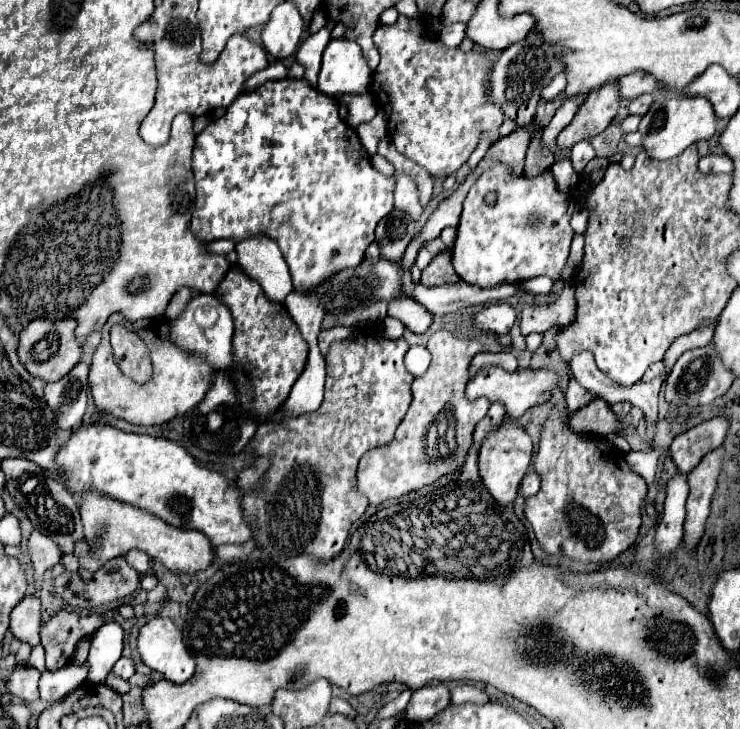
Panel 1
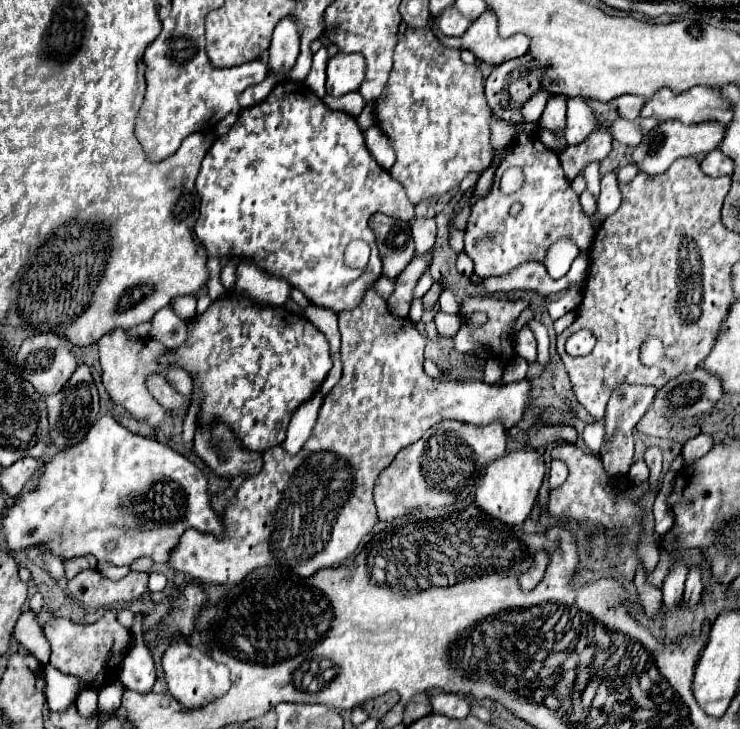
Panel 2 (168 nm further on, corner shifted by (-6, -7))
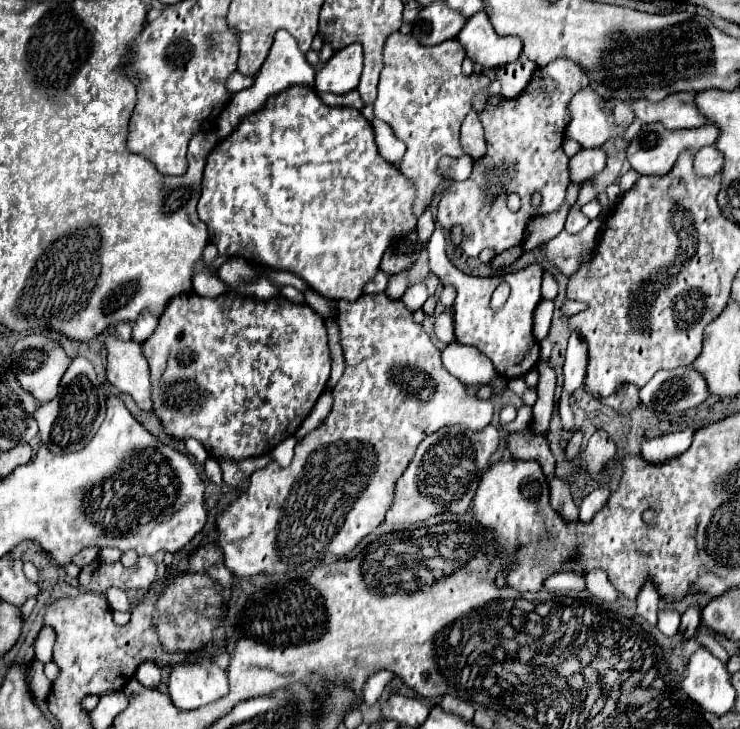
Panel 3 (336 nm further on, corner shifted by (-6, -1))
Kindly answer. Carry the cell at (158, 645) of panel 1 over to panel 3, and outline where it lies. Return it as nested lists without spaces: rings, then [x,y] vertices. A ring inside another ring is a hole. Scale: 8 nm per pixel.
[[[212,659],[180,663],[170,669],[168,693],[178,709],[196,709],[228,693],[226,671]]]

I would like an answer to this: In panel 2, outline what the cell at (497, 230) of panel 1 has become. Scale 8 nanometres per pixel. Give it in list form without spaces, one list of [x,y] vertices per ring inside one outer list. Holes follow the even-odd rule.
[[[538,131],[520,133],[514,137],[514,147],[510,147],[510,155],[502,159],[498,171],[494,175],[494,185],[490,193],[478,199],[472,205],[472,213],[466,225],[466,247],[464,253],[474,261],[478,277],[492,277],[510,273],[524,261],[544,261],[548,247],[560,237],[572,237],[580,249],[588,249],[594,239],[592,219],[584,215],[578,195],[572,191],[570,181],[566,179],[558,155],[544,147],[538,139]],[[510,167],[522,167],[526,175],[526,183],[520,191],[506,197],[500,193],[500,177]],[[520,201],[524,209],[518,215],[510,215],[510,205]],[[492,233],[494,239],[486,239]]]

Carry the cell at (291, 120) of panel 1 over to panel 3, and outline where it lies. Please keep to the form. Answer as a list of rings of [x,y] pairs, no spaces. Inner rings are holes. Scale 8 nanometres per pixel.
[[[292,85],[286,91],[272,95],[268,103],[264,105],[262,111],[252,113],[242,119],[242,123],[228,135],[224,137],[208,155],[206,167],[204,167],[204,177],[202,177],[202,195],[198,201],[198,217],[200,221],[208,227],[210,241],[216,245],[218,255],[226,257],[242,257],[250,263],[264,265],[268,269],[276,271],[288,271],[298,277],[302,277],[316,293],[330,301],[356,301],[362,291],[366,281],[370,281],[378,267],[380,259],[390,245],[390,241],[404,231],[412,231],[416,227],[416,215],[412,213],[412,203],[416,199],[416,187],[412,179],[404,177],[396,165],[384,161],[376,149],[374,143],[374,131],[372,125],[362,117],[358,109],[352,107],[328,107],[322,103],[318,91],[310,85]]]

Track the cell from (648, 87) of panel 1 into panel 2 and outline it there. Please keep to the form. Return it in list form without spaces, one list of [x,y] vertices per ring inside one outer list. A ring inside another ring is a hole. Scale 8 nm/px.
[[[622,95],[622,97],[618,97],[618,113],[624,119],[630,119],[630,121],[638,119],[642,105],[644,105],[644,99],[638,97],[638,95]]]

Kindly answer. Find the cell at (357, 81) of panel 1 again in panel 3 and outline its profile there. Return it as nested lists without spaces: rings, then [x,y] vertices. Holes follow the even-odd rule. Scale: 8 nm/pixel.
[[[352,43],[336,51],[316,73],[318,93],[346,93],[356,89],[362,75],[362,45]]]

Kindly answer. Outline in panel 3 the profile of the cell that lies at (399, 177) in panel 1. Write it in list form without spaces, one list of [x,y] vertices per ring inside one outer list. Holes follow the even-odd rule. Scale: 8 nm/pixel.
[[[440,227],[434,229],[426,245],[426,251],[430,259],[430,271],[442,281],[442,285],[452,285],[456,289],[456,301],[454,301],[456,341],[462,345],[472,345],[480,353],[484,353],[494,363],[496,371],[506,379],[526,375],[536,365],[540,353],[538,341],[532,335],[532,313],[540,301],[542,267],[538,263],[532,263],[520,273],[508,275],[510,297],[500,311],[492,311],[490,295],[500,285],[502,277],[472,277],[456,269],[446,257],[446,239]]]

